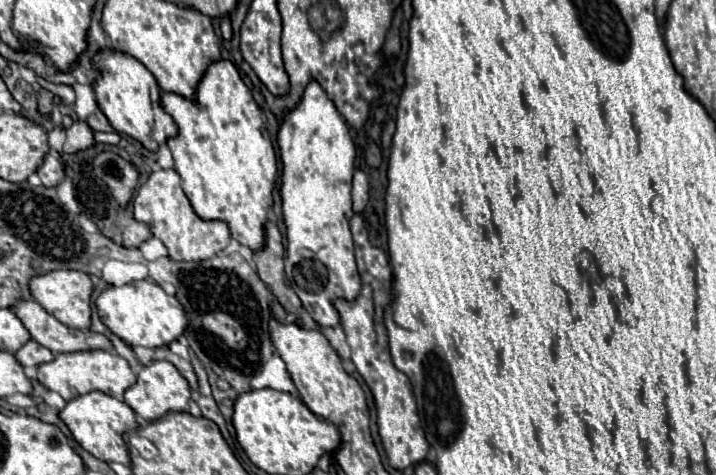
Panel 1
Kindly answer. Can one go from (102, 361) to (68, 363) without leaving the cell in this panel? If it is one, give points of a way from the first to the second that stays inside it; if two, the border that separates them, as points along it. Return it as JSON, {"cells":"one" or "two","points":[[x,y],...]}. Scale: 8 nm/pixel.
{"cells":"one","points":[[85,357]]}

